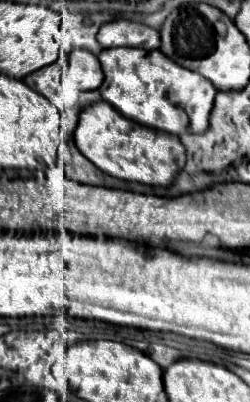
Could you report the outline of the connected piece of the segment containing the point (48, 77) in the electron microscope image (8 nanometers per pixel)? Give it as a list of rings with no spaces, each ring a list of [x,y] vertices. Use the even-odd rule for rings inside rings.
[[[52,63],[52,65],[48,65],[48,67],[44,67],[44,69],[36,71],[36,73],[26,75],[22,81],[24,81],[30,89],[34,89],[36,93],[40,93],[40,95],[44,95],[44,97],[50,99],[52,93],[58,89],[58,65]],[[40,85],[42,85],[42,89],[40,89]]]

